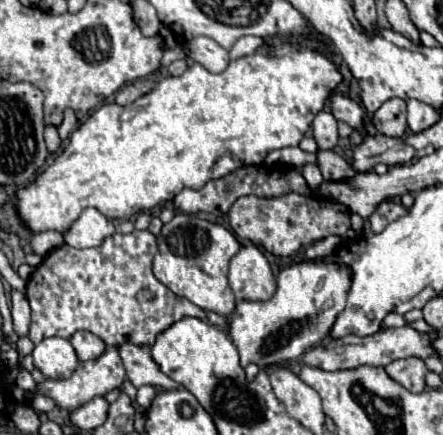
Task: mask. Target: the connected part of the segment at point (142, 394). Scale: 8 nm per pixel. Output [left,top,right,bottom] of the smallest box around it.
[138,385,156,410]

